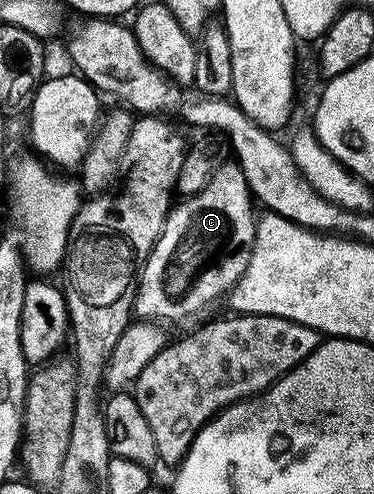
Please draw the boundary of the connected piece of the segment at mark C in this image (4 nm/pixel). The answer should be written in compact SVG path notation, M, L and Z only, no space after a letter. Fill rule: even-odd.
M235 160L224 161L213 180L196 194L184 197L183 203L176 205L167 216L167 223L139 272L139 284L135 292L134 317L148 322L183 322L194 316L198 310L211 306L219 297L230 295L231 290L241 280L251 255L251 245L255 242L257 225L256 203L245 172Z

